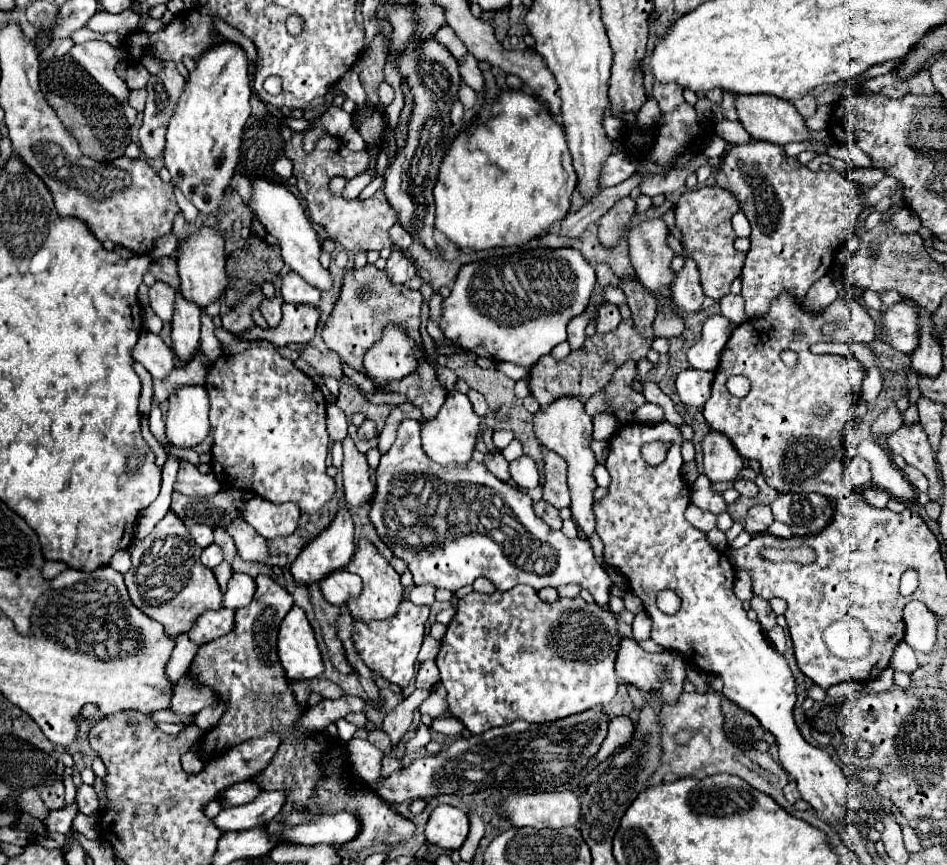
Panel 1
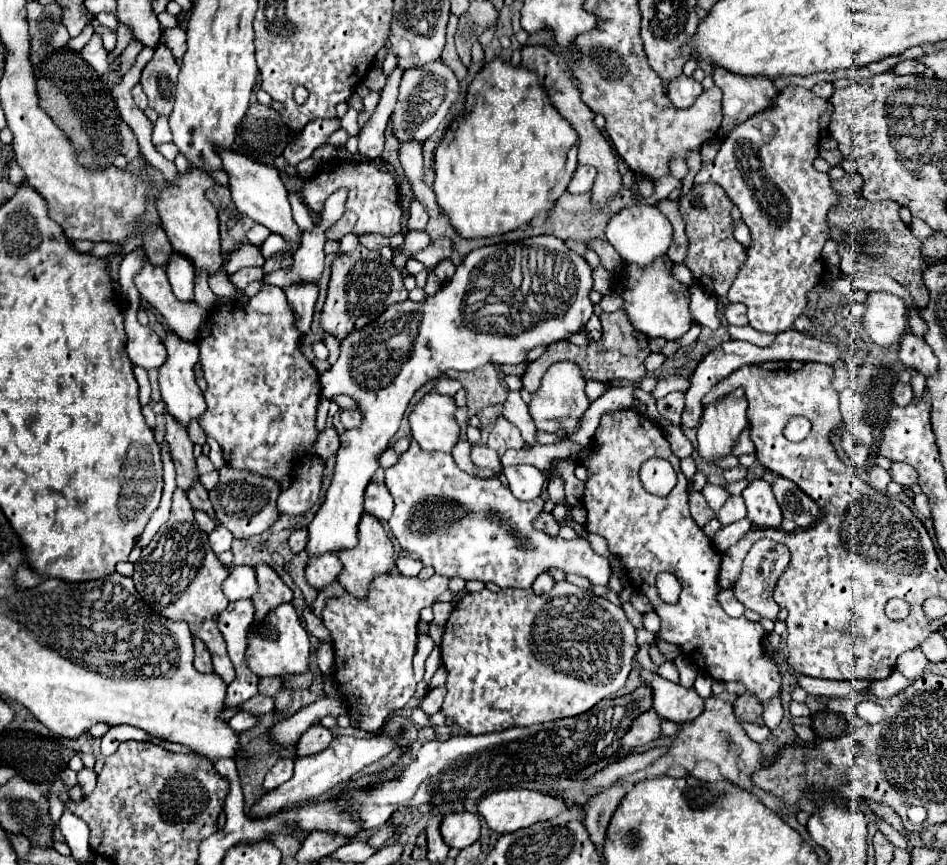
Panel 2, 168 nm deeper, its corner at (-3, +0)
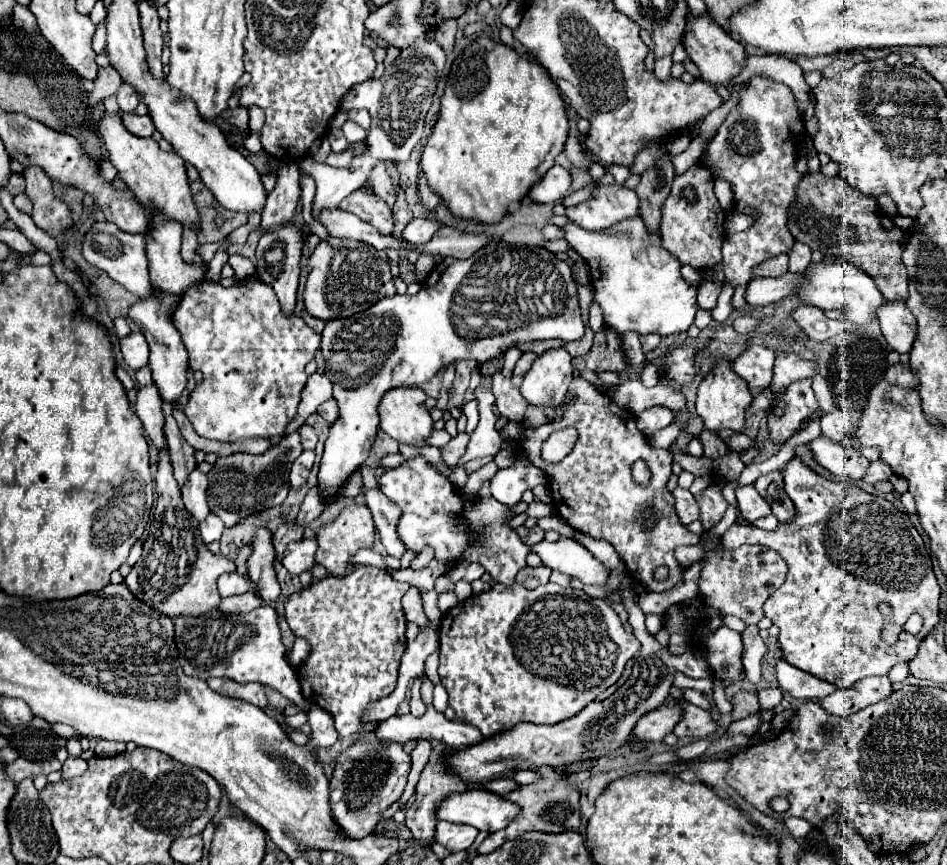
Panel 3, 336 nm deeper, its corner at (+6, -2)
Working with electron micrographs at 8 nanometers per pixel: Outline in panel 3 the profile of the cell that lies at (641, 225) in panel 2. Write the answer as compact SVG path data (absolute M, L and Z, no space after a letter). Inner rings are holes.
M594 162L588 168L588 174L594 182L592 196L576 206L566 208L566 216L570 222L574 222L590 232L600 232L622 218L638 216L638 198L636 198L634 190L620 186L616 182L610 186L600 184L602 176L606 174L606 170L600 162Z

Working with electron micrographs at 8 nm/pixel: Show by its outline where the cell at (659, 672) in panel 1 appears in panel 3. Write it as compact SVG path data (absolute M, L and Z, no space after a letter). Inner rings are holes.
M682 702L682 708L684 708L684 716L680 720L680 724L676 724L674 728L674 734L678 738L704 738L704 736L710 736L716 732L716 722L712 720L710 712L694 706L694 704L688 704L688 702Z

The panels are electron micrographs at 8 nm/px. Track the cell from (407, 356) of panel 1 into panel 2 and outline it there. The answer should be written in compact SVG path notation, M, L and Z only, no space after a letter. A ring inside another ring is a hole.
M535 236L511 244L495 244L469 252L457 266L453 278L445 282L435 296L427 298L425 302L405 300L397 306L389 306L389 310L385 310L381 318L365 326L365 330L357 330L349 334L349 338L341 340L339 360L319 378L323 396L333 398L337 394L347 394L355 398L363 414L363 424L357 430L345 430L341 434L341 448L337 452L337 466L333 472L331 486L327 490L327 498L307 528L309 536L305 552L309 554L309 558L329 552L339 554L341 550L351 550L357 546L357 526L363 516L361 502L365 486L371 482L375 470L379 468L379 454L389 446L389 440L399 430L409 400L421 386L435 380L447 370L469 372L489 362L521 364L527 360L527 354L535 346L559 342L575 332L585 330L585 324L593 314L593 302L589 300L591 290L591 266L583 256L575 254L561 238ZM503 256L511 256L513 262L519 262L523 272L521 282L517 266L515 270L503 274Z

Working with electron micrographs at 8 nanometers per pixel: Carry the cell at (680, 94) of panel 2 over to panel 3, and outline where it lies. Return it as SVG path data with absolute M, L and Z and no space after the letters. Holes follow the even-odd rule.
M662 56L662 58L654 58L654 72L660 80L666 80L670 76L670 68L672 68L672 56Z

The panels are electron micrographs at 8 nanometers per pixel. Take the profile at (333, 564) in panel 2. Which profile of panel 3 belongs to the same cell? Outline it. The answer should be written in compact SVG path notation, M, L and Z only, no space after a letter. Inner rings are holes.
M302 538L296 542L290 542L284 550L282 564L290 574L302 574L304 570L312 570L314 566L314 554L316 554L316 540L314 538Z

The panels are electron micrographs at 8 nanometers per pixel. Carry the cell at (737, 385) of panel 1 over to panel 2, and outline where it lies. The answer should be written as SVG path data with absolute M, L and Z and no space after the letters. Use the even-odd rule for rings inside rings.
M737 388L729 398L709 404L697 428L699 456L709 464L733 454L733 448L747 428L747 402L744 390Z

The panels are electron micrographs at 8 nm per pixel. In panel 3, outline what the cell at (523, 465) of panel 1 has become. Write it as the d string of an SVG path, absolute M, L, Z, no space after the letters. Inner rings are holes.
M516 460L512 466L496 472L490 480L490 494L504 506L516 506L528 488L547 483L548 476L542 470Z

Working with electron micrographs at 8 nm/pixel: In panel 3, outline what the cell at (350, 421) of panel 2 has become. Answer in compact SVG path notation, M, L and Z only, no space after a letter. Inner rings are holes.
M330 398L330 400L326 400L324 404L320 404L316 412L318 412L328 424L332 424L332 422L336 420L336 416L338 416L338 404L336 404L334 398Z

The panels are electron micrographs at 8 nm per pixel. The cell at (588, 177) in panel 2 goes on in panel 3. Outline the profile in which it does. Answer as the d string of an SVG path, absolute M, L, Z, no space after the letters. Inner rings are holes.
M554 164L538 182L534 182L528 190L528 198L536 204L558 202L568 194L570 174L566 168Z

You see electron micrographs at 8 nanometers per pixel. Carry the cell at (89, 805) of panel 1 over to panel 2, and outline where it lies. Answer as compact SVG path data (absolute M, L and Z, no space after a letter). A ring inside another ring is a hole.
M83 768L79 774L77 774L77 780L79 780L79 788L83 790L83 796L89 796L95 788L95 782L97 782L97 774L93 770L87 770Z

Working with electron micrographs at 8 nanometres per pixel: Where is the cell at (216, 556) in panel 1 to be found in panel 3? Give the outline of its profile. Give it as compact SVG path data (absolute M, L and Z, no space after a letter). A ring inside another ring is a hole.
M212 512L208 514L206 520L200 522L200 534L202 534L202 540L206 544L210 544L214 540L220 540L222 530L224 530L224 522L216 514L212 514Z

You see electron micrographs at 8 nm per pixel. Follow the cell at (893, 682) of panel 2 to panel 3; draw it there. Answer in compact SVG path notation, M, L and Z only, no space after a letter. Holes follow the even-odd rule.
M872 676L872 678L864 678L848 688L842 690L834 690L830 696L822 698L818 704L822 708L826 708L830 714L838 714L842 716L850 716L852 712L858 712L874 702L880 702L882 698L886 698L892 692L892 684L886 676Z

